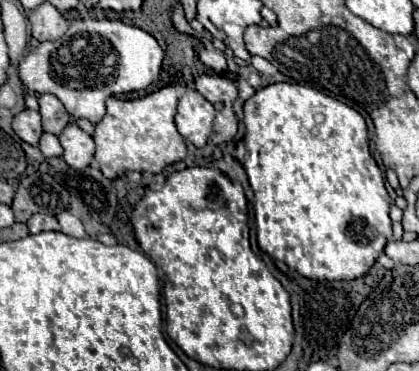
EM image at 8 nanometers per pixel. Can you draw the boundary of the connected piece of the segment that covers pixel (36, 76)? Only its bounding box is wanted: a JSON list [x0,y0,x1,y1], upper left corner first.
[20,19,164,125]

